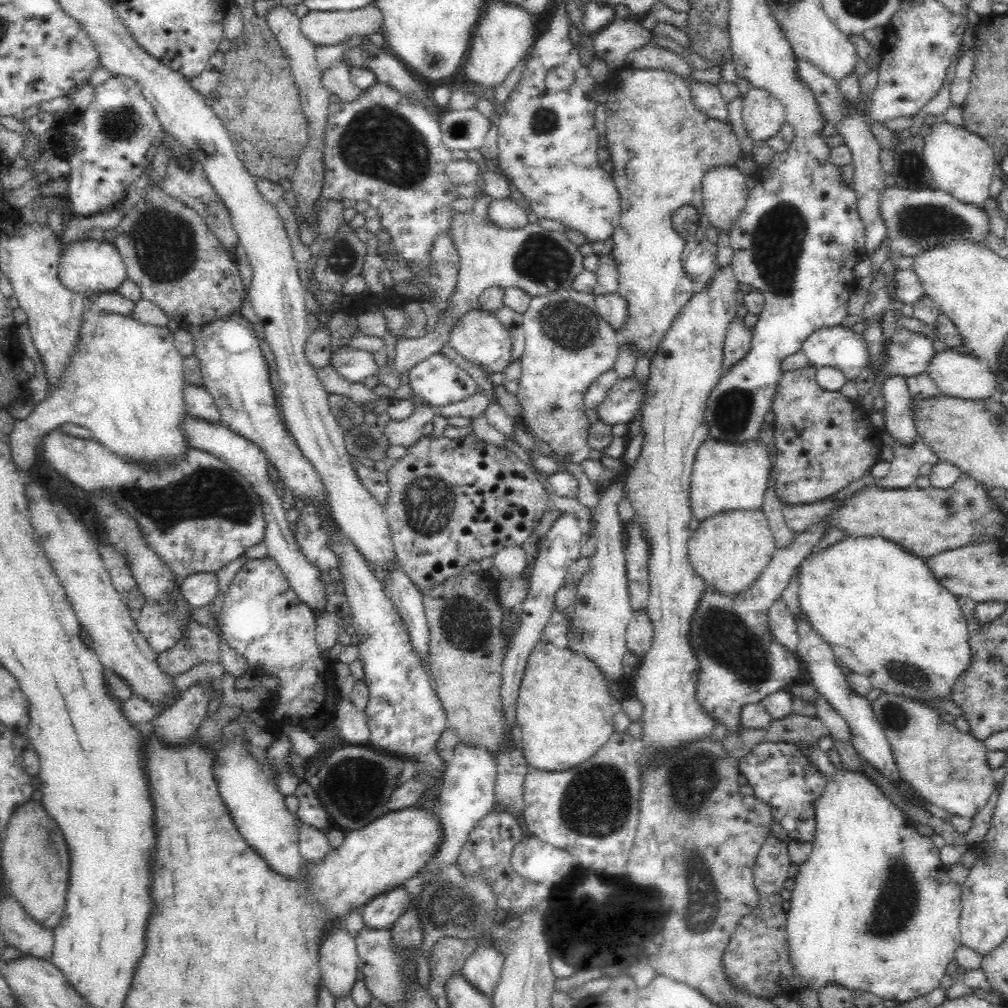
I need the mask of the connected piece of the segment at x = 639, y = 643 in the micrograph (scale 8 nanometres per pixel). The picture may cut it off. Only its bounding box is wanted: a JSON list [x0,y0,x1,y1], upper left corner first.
[627,608,653,658]

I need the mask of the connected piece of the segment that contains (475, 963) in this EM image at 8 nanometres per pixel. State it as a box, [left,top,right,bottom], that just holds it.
[461,944,504,1000]

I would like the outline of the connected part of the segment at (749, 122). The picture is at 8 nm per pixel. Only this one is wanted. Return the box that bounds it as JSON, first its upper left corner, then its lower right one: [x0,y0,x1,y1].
[742,86,787,140]

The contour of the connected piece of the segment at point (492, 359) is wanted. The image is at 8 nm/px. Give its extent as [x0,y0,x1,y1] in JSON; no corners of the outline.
[449,308,514,373]

